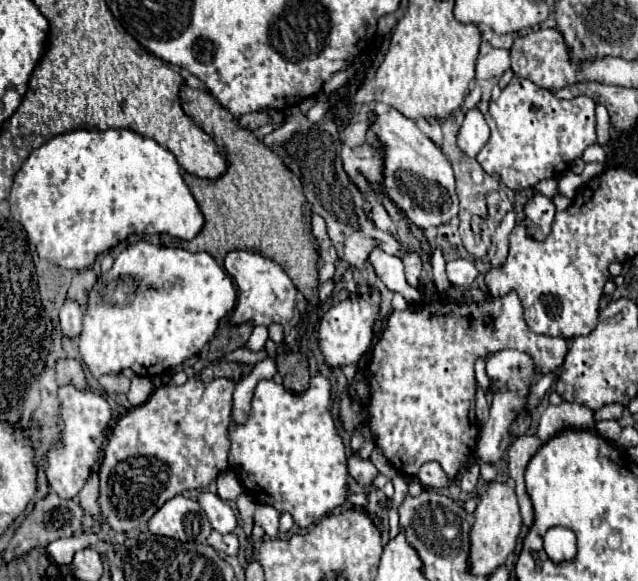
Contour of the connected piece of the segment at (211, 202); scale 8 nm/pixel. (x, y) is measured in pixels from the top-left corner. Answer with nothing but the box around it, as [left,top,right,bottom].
[180,86,322,344]

